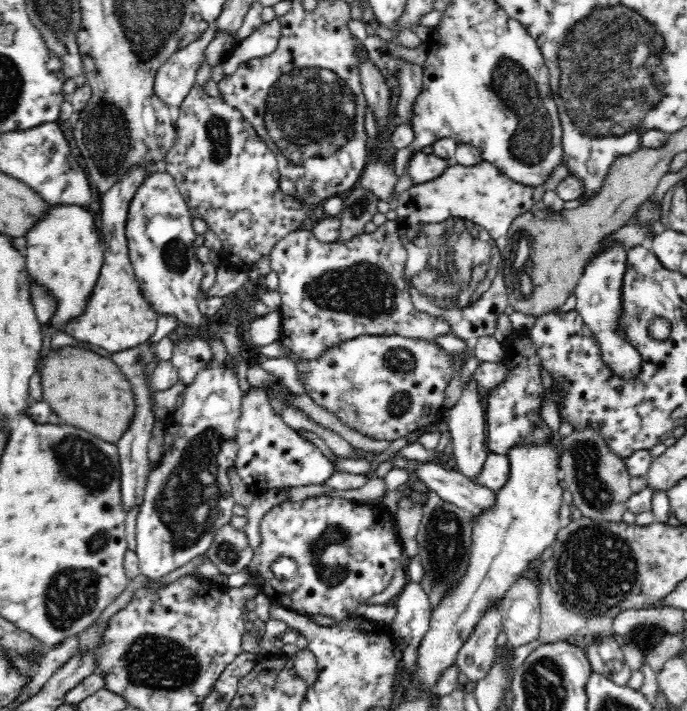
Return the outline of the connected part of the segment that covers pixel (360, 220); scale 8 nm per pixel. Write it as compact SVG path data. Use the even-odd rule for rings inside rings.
M353 188L342 196L343 210L339 214L339 240L347 241L364 233L364 226L377 214L380 199L366 188Z

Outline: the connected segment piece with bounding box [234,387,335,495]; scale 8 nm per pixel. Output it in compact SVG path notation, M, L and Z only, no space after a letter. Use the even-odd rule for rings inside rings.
M251 387L250 392L242 396L242 412L236 424L236 443L238 452L234 466L254 495L271 488L322 484L335 472L330 459L318 447L286 425L282 417L274 412L266 391L260 387Z

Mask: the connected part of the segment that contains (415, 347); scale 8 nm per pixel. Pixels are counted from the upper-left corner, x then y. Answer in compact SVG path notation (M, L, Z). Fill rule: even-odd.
M399 335L390 337L362 336L342 342L338 347L326 350L320 358L308 360L297 358L278 341L262 346L261 354L270 358L290 356L298 369L298 381L304 385L306 394L314 402L335 414L344 424L363 435L376 440L398 440L418 428L424 428L442 416L446 388L452 380L452 354L438 344L428 340L407 338Z

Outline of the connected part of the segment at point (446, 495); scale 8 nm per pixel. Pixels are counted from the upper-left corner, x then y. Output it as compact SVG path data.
M392 455L389 461L396 468L414 472L419 480L427 484L428 490L433 490L442 499L472 515L478 515L493 505L495 491L476 484L458 470L446 469L432 461L420 462L398 455Z

